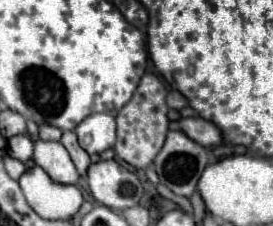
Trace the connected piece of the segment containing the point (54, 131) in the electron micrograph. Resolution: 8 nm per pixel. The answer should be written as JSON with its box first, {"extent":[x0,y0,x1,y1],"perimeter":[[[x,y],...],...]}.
{"extent":[39,123,61,141],"perimeter":[[[43,123],[43,125],[39,127],[39,137],[45,139],[45,141],[57,141],[57,139],[61,137],[61,131],[59,131],[57,127],[53,127],[53,125]]]}

